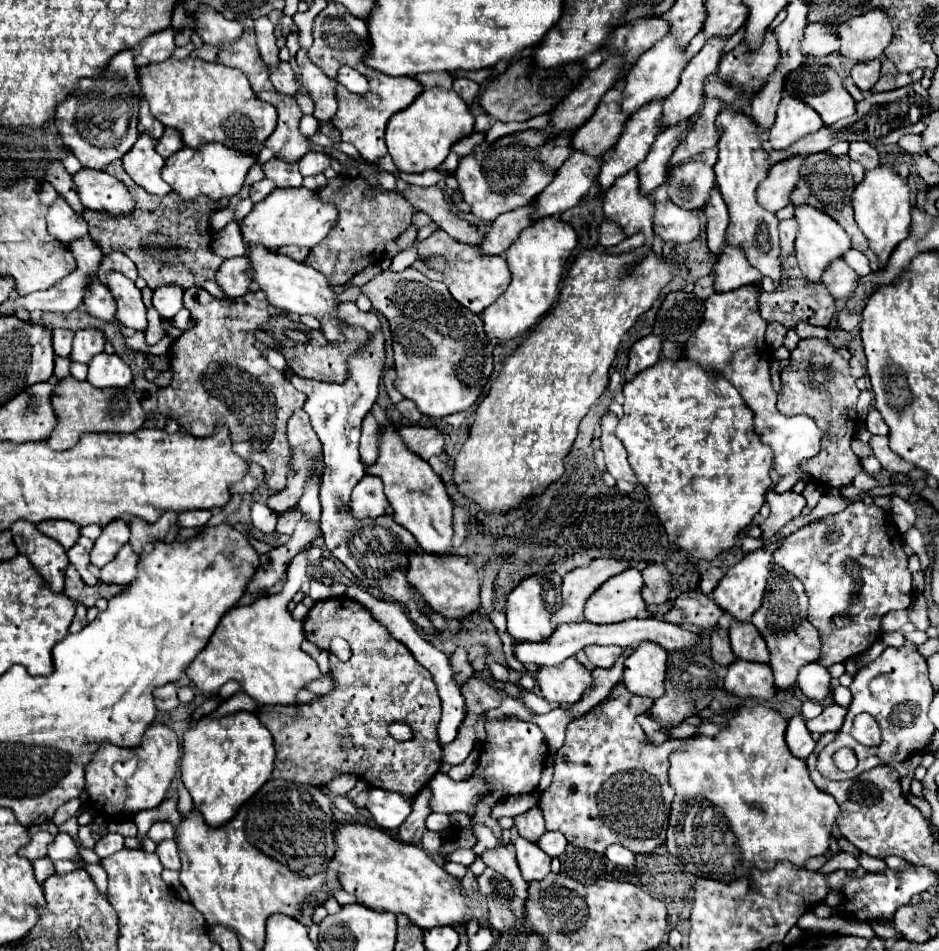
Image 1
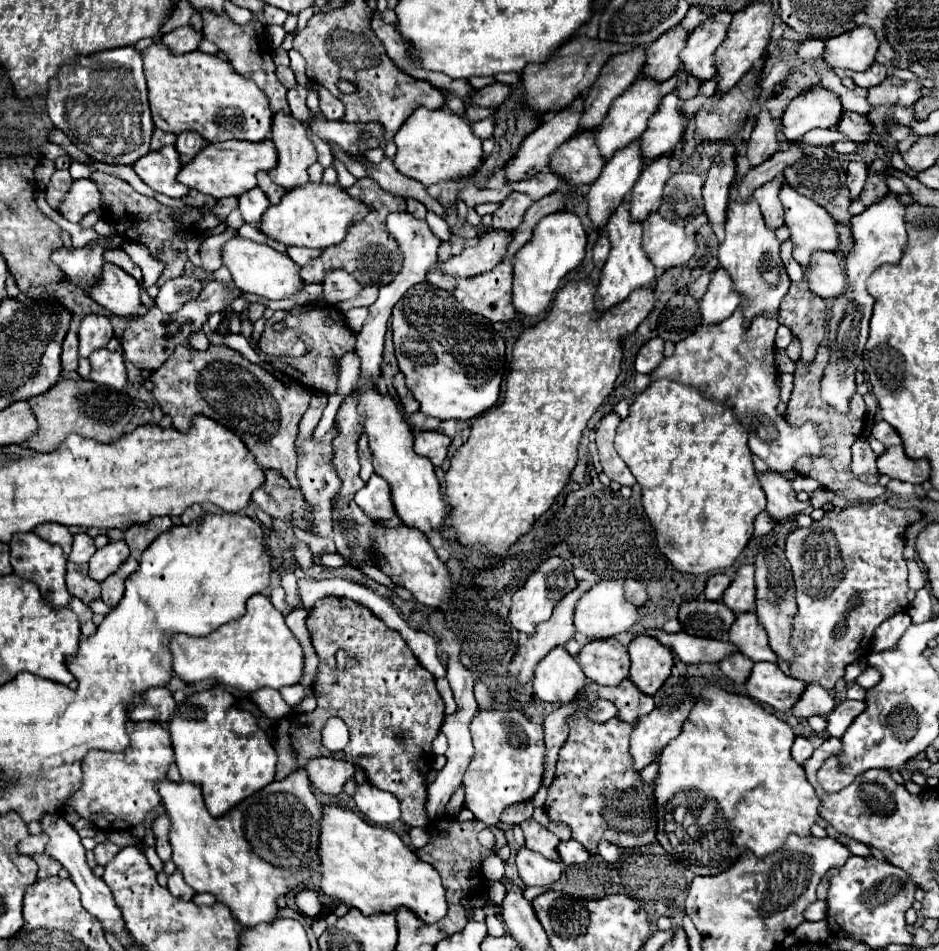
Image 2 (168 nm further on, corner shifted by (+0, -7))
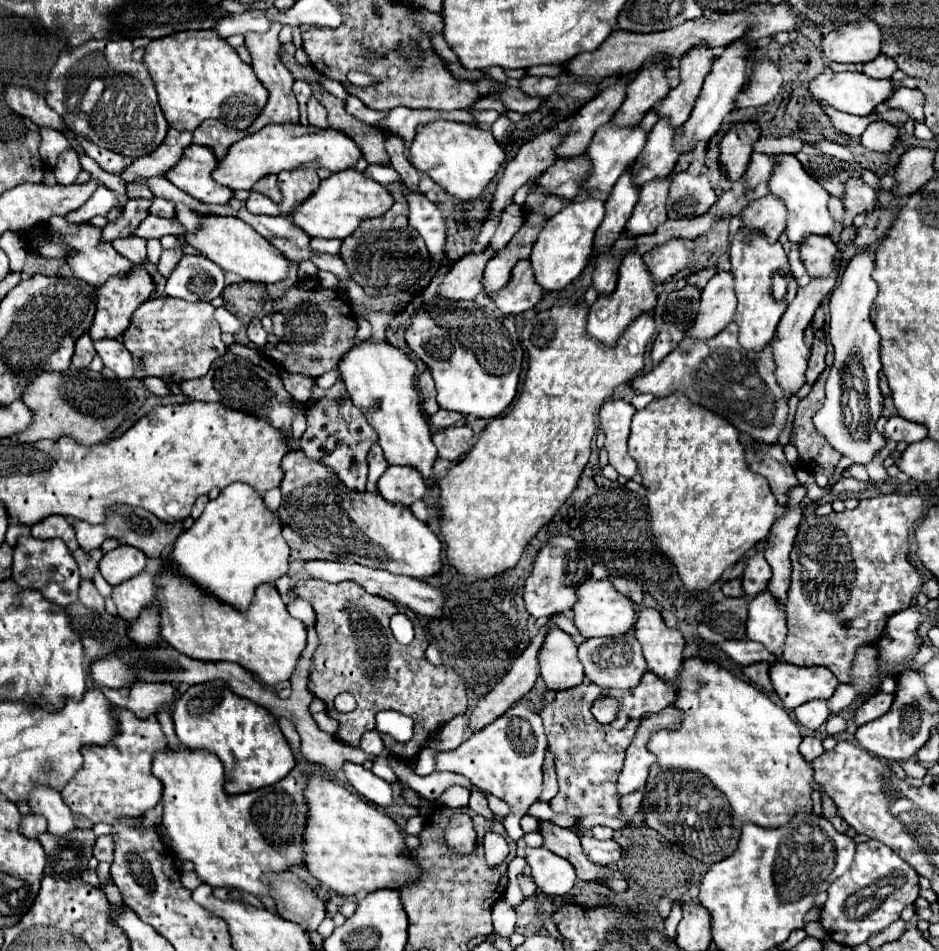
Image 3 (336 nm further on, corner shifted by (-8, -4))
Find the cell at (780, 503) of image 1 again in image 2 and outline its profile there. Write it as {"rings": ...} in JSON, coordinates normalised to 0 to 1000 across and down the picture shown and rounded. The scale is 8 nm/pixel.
{"rings":[[[814,496],[807,498],[807,505],[812,509],[812,515],[816,517],[818,524],[818,532],[816,538],[824,545],[824,547],[837,547],[846,540],[854,540],[854,538],[863,538],[863,528],[852,528],[848,524],[848,517],[843,513],[843,509],[829,496]]]}

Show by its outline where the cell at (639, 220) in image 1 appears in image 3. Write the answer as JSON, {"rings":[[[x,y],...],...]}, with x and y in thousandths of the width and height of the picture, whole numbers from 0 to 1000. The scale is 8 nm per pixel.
{"rings":[[[669,264],[660,277],[660,285],[658,285],[658,298],[654,308],[647,310],[637,310],[637,314],[630,319],[628,323],[628,331],[626,331],[626,352],[641,359],[643,363],[652,365],[656,361],[656,356],[660,354],[662,346],[667,346],[667,342],[671,338],[675,338],[675,333],[679,333],[679,329],[686,327],[694,327],[699,323],[699,308],[696,308],[696,291],[692,291],[692,285],[688,283],[682,266],[677,264]]]}

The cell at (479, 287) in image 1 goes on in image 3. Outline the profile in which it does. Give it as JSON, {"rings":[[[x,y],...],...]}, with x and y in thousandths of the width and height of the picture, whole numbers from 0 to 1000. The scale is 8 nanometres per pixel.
{"rings":[[[562,272],[552,274],[547,279],[547,287],[543,289],[543,295],[539,304],[532,304],[530,308],[522,310],[522,317],[537,329],[537,331],[550,331],[556,327],[567,325],[577,314],[577,304],[569,298],[567,279]]]}

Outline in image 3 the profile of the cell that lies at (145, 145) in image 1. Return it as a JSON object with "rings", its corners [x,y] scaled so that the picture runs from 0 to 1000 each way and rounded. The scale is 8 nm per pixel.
{"rings":[[[200,152],[190,174],[185,174],[185,178],[179,178],[175,186],[211,211],[239,216],[247,209],[247,201],[232,195],[224,186],[230,174],[232,167],[228,165],[226,157],[219,157],[215,152]]]}

